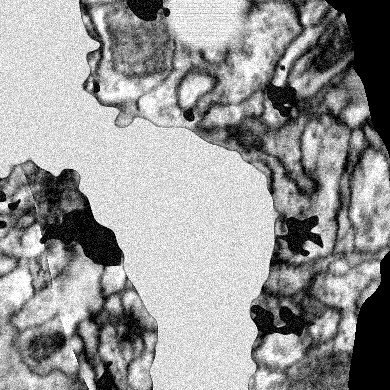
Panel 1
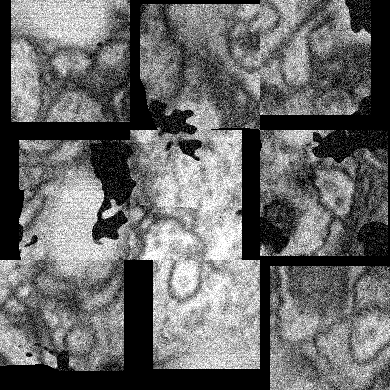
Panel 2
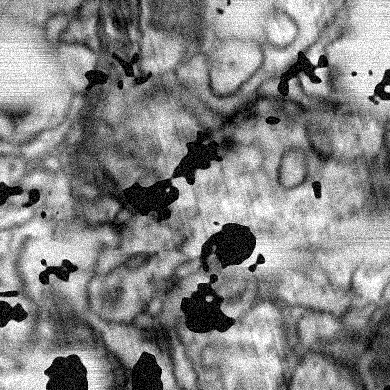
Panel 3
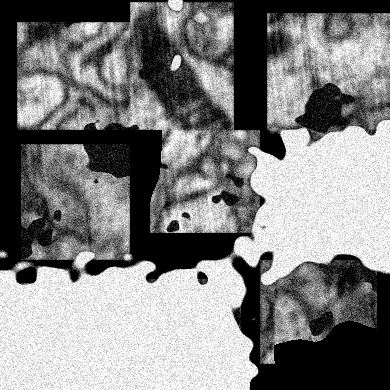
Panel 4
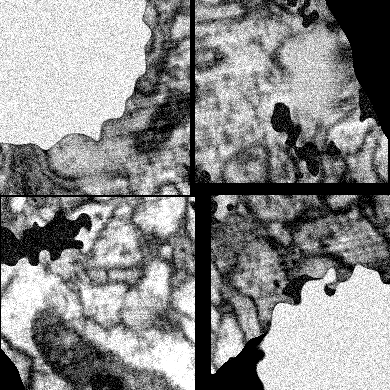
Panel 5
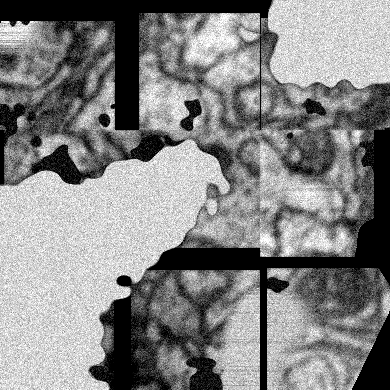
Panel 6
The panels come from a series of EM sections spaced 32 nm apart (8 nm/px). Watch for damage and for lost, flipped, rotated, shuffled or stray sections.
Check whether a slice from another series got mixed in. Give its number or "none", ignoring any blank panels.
none

